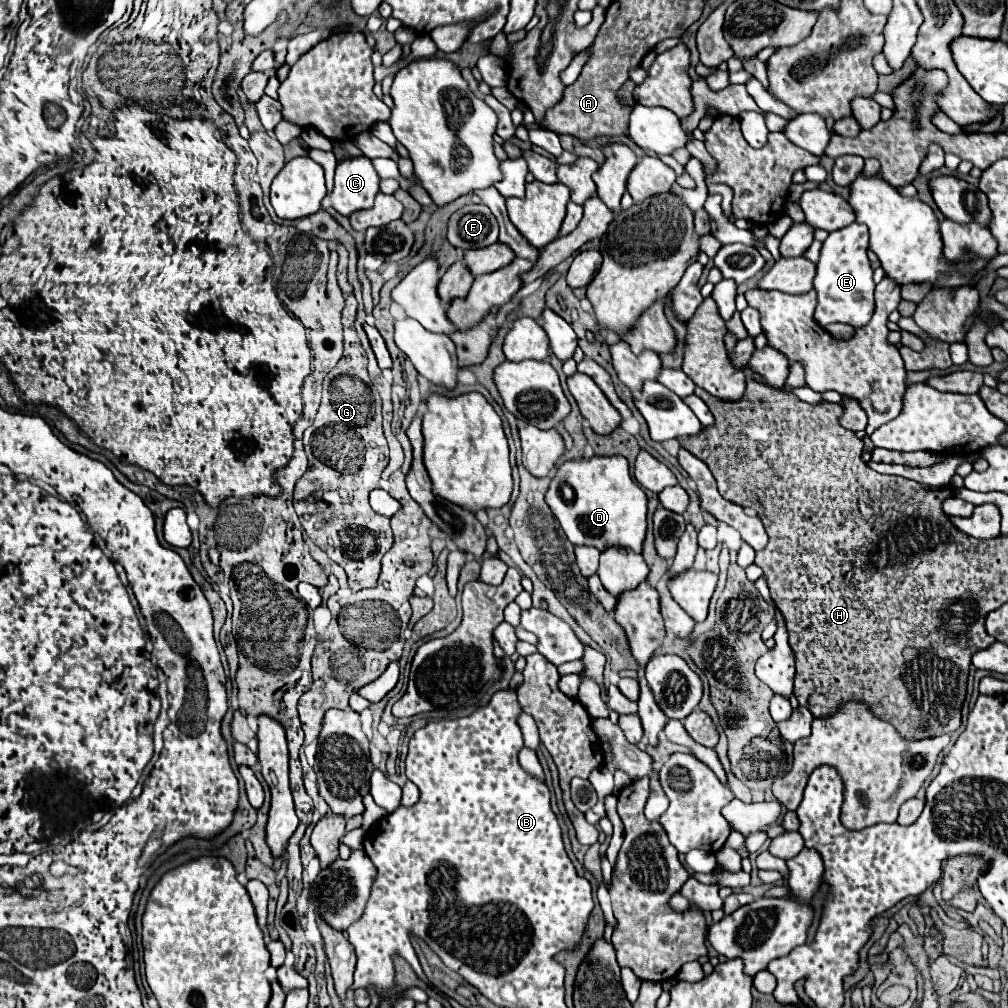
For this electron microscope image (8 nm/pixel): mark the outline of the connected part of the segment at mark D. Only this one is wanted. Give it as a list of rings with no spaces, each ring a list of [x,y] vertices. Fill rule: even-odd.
[[[593,456],[591,460],[571,460],[557,468],[545,496],[553,514],[557,516],[565,536],[575,546],[595,546],[605,550],[609,546],[643,550],[647,534],[647,496],[631,480],[629,462],[623,456]],[[563,486],[573,490],[573,500],[563,496]]]

